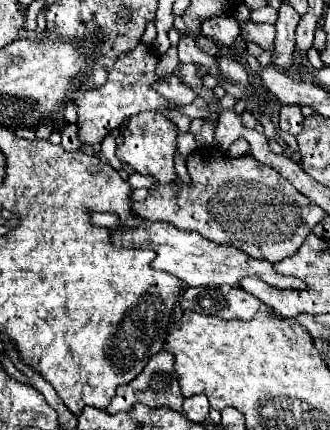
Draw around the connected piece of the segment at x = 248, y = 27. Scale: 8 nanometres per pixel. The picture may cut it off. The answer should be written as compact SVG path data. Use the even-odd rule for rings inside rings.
M240 21L240 35L246 39L246 43L256 43L264 51L274 49L274 25L270 23L254 23L254 21Z

